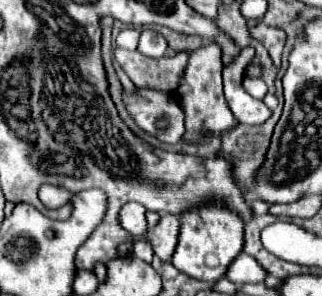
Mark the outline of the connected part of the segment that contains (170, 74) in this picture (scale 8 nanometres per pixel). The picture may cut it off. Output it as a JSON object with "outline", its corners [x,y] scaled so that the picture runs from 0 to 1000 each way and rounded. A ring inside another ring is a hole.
{"outline":[[[357,169],[357,196],[419,291],[481,297],[506,311],[537,311],[543,284],[556,284],[556,257],[581,223],[581,176],[550,176],[537,189],[506,189],[494,203],[457,196],[432,176]]]}

